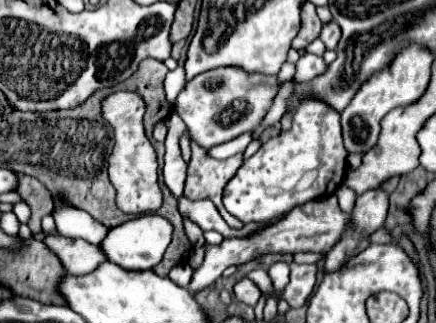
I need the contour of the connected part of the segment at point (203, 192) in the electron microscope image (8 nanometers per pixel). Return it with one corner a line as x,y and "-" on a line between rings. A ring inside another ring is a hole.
190,137
190,147
192,147
192,159
188,163
184,195
188,199
210,199
216,205
222,219
232,229
242,229
242,223
236,217
228,215
228,211
222,205
222,191
226,183
236,175
238,167
242,165
242,153
228,157
224,161
218,161
218,159
212,159
204,147
192,141
192,137

